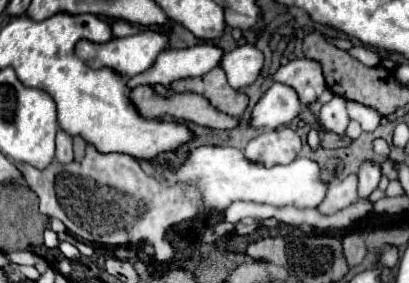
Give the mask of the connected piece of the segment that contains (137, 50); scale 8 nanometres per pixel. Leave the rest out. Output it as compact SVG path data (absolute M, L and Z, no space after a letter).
M144 30L144 32L138 32L134 36L124 36L124 38L112 38L104 44L96 44L96 42L90 42L90 40L82 40L78 42L76 46L76 56L82 58L90 68L112 68L116 74L120 76L136 76L140 72L146 72L154 62L156 62L156 56L164 50L170 50L170 34L162 32L162 30Z

